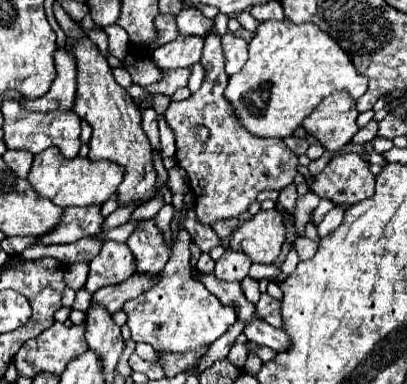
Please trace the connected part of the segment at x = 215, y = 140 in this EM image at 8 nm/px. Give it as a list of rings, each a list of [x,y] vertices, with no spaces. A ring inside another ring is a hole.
[[[209,33],[205,37],[201,65],[205,69],[201,89],[185,101],[171,103],[165,121],[175,133],[175,159],[189,177],[189,185],[195,195],[197,219],[211,225],[219,219],[239,217],[255,201],[259,191],[281,191],[285,185],[293,183],[293,177],[297,175],[297,155],[289,151],[281,139],[257,137],[245,131],[237,119],[233,105],[223,95],[229,77],[225,73],[225,57],[219,35]],[[199,125],[209,129],[209,139],[205,143],[195,137],[195,127]]]

